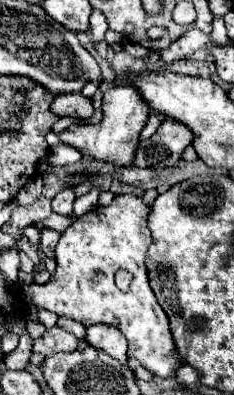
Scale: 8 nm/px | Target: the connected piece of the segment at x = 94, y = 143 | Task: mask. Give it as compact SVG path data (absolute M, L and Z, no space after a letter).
M119 86L119 88L109 88L103 94L103 118L97 124L85 126L85 128L67 128L59 134L63 144L69 144L85 158L95 158L95 160L105 160L115 166L129 166L135 148L139 144L139 132L147 124L147 100L133 88L133 86Z

